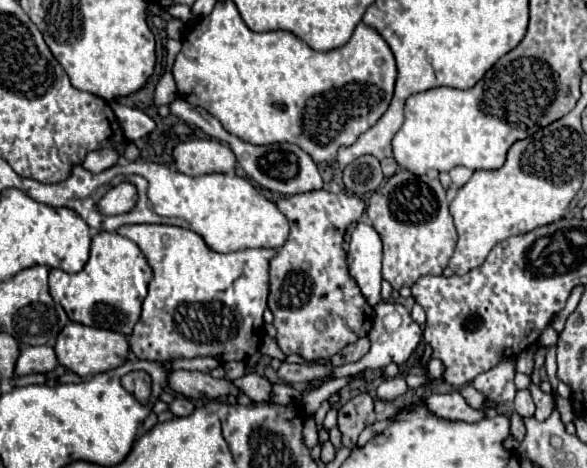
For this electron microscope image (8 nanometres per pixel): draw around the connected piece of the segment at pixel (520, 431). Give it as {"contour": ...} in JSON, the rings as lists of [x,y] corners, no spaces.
{"contour":[[[516,412],[514,414],[510,414],[510,422],[512,422],[512,436],[516,438],[516,440],[522,440],[524,436],[526,436],[526,426],[524,426],[524,420],[522,420],[522,416],[518,416]]]}

